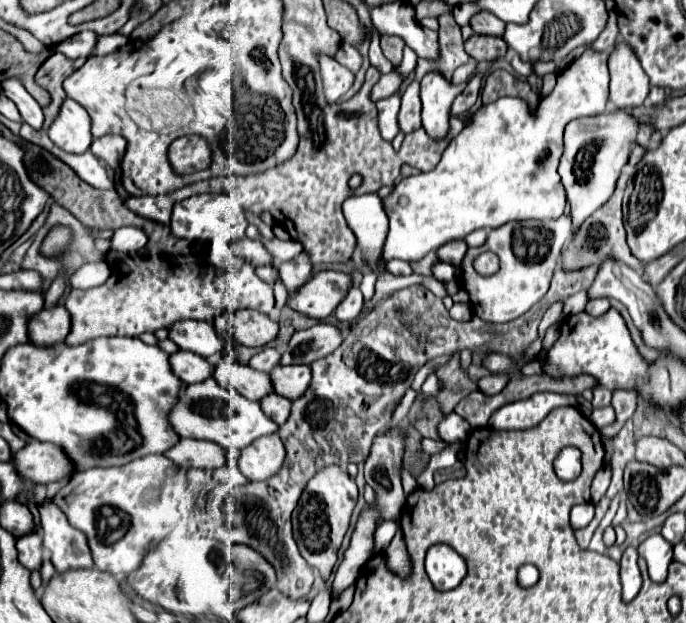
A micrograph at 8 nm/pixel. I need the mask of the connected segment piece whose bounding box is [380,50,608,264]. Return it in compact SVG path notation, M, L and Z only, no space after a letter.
M586 50L578 60L574 60L562 74L558 74L558 82L556 82L556 88L552 90L550 96L542 98L538 102L538 108L536 108L536 116L530 116L528 112L528 106L524 100L520 98L500 98L488 106L482 106L480 110L476 110L474 118L470 124L464 126L464 130L448 144L448 148L444 150L442 154L442 160L438 162L438 166L430 172L422 172L422 174L416 174L416 176L410 176L410 178L402 178L394 190L384 198L384 210L388 214L388 220L390 220L390 228L388 228L388 236L386 236L386 242L384 242L384 248L382 248L382 256L380 260L386 264L394 258L398 260L406 260L406 262L414 262L414 260L420 260L422 256L426 256L428 252L437 252L438 248L450 240L460 240L464 238L466 234L470 234L472 230L478 230L478 228L498 228L506 222L512 222L512 220L550 220L550 218L558 218L564 214L564 206L566 206L566 194L564 194L564 186L560 182L560 174L558 174L558 162L560 162L560 156L562 156L562 132L564 132L564 126L574 120L574 118L580 118L580 116L596 116L596 114L602 114L606 110L606 102L608 102L608 66L606 66L606 60L608 60L608 52L596 52L596 50Z

